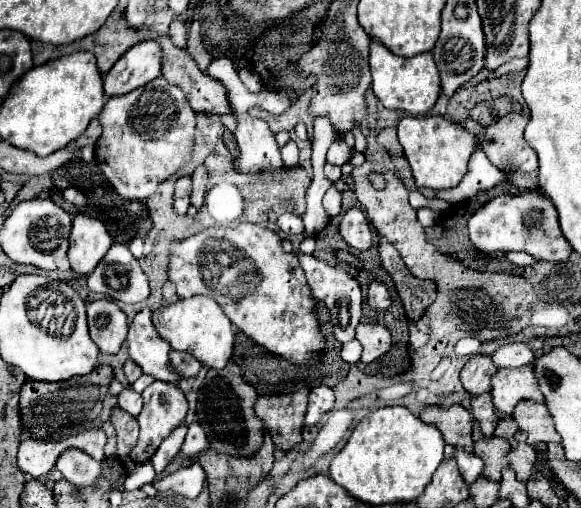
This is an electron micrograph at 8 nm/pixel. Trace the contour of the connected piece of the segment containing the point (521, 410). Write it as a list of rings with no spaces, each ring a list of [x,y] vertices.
[[[520,401],[514,407],[512,419],[518,423],[518,429],[528,435],[528,443],[560,443],[560,435],[554,429],[552,417],[544,403]]]

